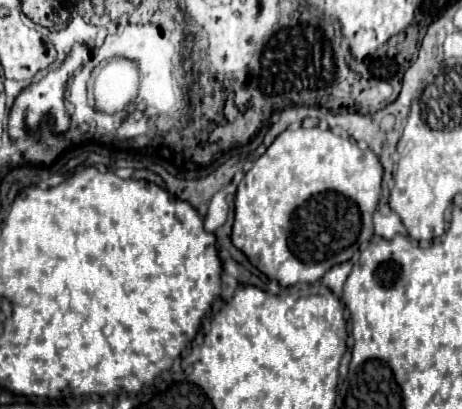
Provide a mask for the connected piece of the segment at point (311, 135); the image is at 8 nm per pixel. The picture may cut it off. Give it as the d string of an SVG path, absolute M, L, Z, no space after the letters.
M318 126L310 130L288 128L254 162L246 172L242 186L237 188L232 244L246 254L250 264L268 278L278 280L280 286L292 286L298 282L312 284L334 264L350 260L356 250L368 246L374 234L372 214L378 206L382 174L382 164L370 148L360 150L356 142L342 138L332 130L320 130Z

